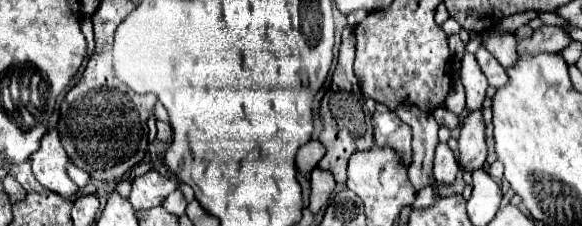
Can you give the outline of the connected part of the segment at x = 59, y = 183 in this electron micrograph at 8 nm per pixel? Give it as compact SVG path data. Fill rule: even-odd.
M57 129L45 133L39 151L31 157L33 173L45 189L61 195L63 199L73 199L79 193L79 187L69 179L65 171L67 161L69 157L61 145Z

